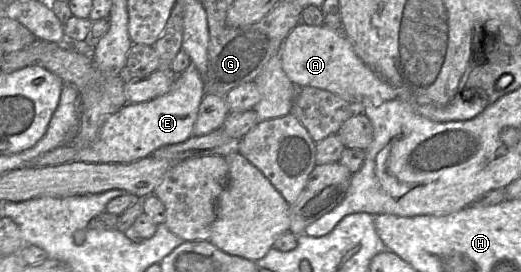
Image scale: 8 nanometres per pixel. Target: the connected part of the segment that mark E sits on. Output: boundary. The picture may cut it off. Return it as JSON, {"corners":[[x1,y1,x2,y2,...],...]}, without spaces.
{"corners":[[191,63,178,74,172,90,162,96,142,103,127,103,104,122,98,138,89,146,66,145,42,153,24,168,42,168,72,162,132,163,150,156,156,149,179,144,193,136,200,103,205,95,204,82]]}

